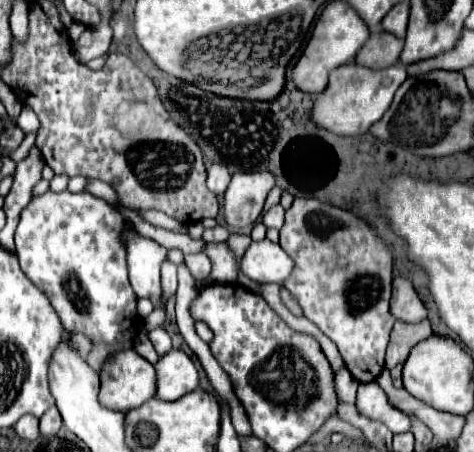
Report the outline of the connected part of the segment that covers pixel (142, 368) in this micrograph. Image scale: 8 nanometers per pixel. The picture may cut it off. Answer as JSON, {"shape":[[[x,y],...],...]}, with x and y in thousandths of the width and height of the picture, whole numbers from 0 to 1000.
{"shape":[[[281,770],[234,783],[230,801],[217,805],[209,836],[213,836],[209,889],[217,898],[226,898],[230,907],[243,907],[243,912],[272,912],[272,907],[306,894],[310,885],[319,885],[327,876],[327,819]]]}

